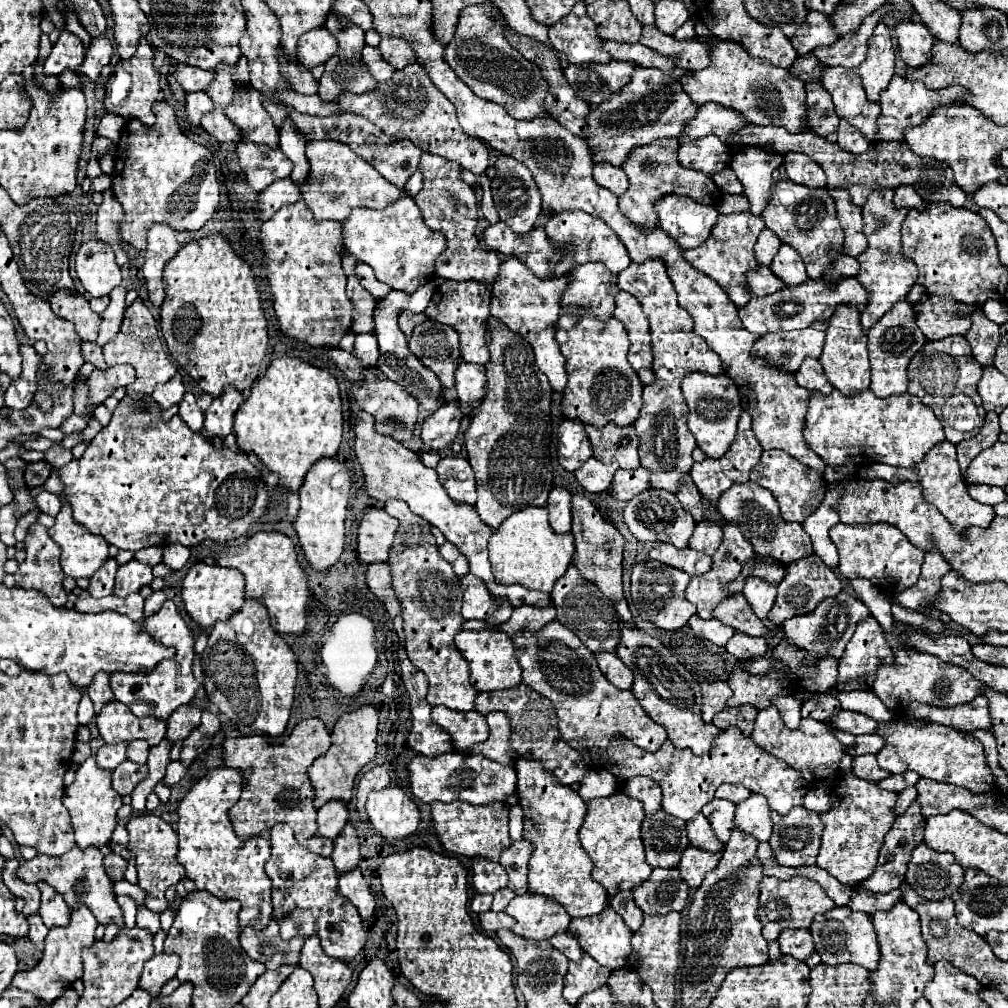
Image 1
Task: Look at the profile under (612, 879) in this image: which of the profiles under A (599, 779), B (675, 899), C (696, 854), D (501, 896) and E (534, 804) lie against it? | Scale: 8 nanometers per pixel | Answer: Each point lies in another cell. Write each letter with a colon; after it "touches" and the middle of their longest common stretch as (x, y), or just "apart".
A: touches (602, 796)
B: touches (643, 881)
C: apart
D: apart
E: touches (588, 855)

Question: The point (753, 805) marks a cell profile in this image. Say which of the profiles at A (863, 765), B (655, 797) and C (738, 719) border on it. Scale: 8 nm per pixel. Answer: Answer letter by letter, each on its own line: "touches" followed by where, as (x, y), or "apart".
A: apart
B: apart
C: apart

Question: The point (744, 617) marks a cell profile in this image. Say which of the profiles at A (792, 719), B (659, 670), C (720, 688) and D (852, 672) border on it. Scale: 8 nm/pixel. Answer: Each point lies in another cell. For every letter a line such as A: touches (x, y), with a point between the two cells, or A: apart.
A: apart
B: apart
C: apart
D: apart

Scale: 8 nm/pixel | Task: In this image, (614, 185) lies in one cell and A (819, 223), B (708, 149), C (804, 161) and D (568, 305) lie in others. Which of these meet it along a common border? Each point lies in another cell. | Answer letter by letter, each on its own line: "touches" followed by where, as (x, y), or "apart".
A: apart
B: apart
C: apart
D: apart

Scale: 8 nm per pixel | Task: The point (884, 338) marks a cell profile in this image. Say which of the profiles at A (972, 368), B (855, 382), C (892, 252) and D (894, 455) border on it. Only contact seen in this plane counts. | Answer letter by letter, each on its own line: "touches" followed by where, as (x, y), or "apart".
A: touches (909, 363)
B: touches (869, 361)
C: touches (885, 313)
D: touches (886, 396)

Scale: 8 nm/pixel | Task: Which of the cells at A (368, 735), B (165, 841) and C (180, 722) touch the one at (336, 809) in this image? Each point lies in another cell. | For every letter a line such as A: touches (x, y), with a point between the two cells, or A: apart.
A: touches (336, 801)
B: apart
C: apart

